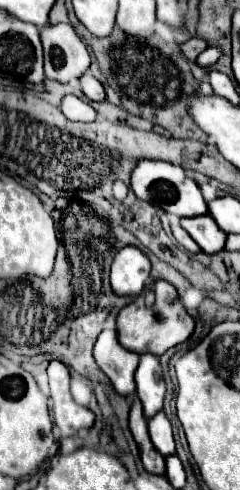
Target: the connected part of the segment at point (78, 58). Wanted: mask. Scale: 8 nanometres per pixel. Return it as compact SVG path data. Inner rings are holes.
M70 24L48 26L40 36L46 78L68 84L78 80L90 68L90 54Z

